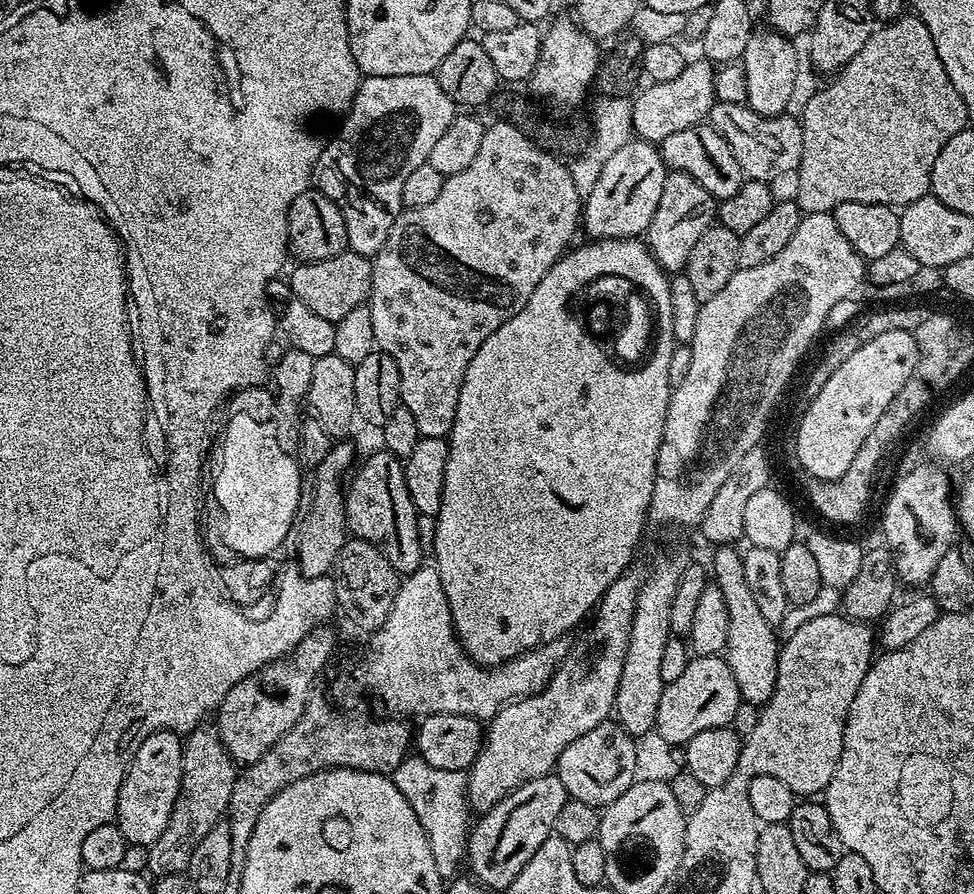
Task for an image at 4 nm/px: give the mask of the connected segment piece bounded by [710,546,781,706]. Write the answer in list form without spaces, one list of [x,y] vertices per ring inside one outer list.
[[[720,546],[715,549],[710,563],[710,576],[715,587],[722,590],[722,599],[726,601],[726,615],[730,618],[730,630],[726,630],[726,646],[722,653],[730,666],[730,674],[734,674],[734,682],[738,682],[740,699],[745,705],[763,706],[768,703],[776,689],[778,674],[778,658],[781,641],[776,640],[777,629],[762,613],[758,611],[754,594],[746,582],[746,574],[742,571],[742,555],[732,546]]]

